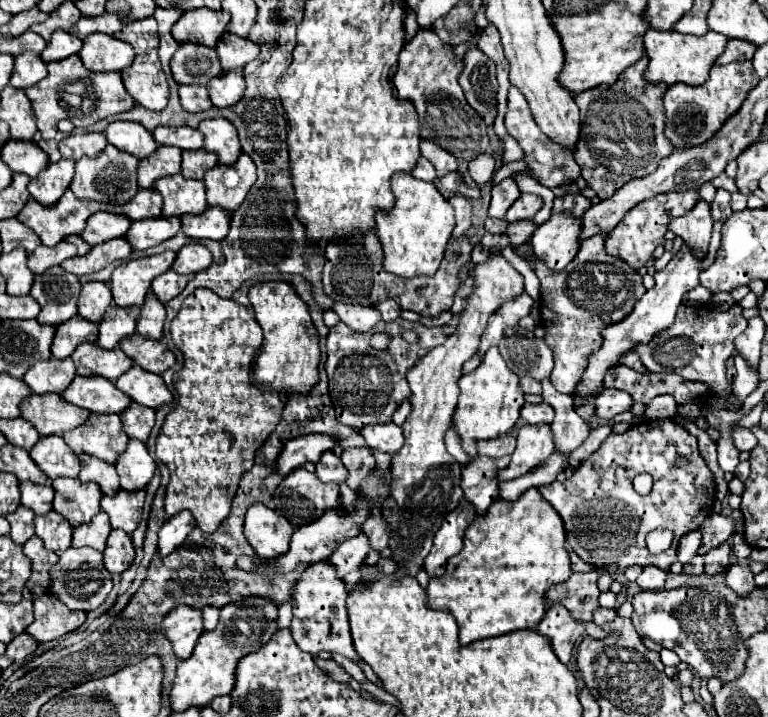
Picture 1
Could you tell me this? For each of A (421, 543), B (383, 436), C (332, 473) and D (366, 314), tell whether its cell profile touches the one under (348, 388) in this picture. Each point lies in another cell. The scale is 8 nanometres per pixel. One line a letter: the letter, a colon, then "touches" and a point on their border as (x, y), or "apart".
A: touches (417, 362)
B: touches (374, 425)
C: apart
D: touches (356, 330)

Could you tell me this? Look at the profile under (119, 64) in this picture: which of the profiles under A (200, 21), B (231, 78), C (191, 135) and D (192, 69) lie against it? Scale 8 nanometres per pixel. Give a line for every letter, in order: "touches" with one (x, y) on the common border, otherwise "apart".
A: apart
B: apart
C: apart
D: apart

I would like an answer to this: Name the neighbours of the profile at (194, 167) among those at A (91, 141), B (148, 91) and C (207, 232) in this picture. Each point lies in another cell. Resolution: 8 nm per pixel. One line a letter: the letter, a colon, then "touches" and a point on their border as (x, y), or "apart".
A: apart
B: apart
C: apart

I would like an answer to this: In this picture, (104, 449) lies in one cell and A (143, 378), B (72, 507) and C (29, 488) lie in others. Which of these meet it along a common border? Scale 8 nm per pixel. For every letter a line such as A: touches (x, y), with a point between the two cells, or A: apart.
A: apart
B: apart
C: apart

